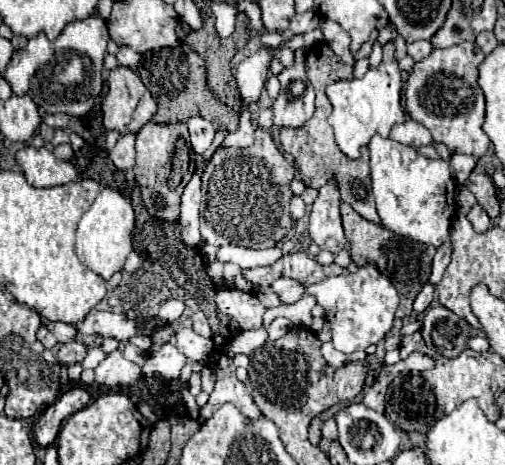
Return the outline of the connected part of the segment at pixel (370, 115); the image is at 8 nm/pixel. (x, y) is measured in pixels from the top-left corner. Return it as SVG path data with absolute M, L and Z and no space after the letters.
M392 42L384 44L384 58L382 58L378 70L368 70L366 76L360 80L338 80L326 88L326 94L334 106L330 124L334 128L336 144L348 158L358 160L360 148L366 146L374 134L388 138L390 128L394 124L406 120L404 108L400 104L402 72L394 58L394 44Z

